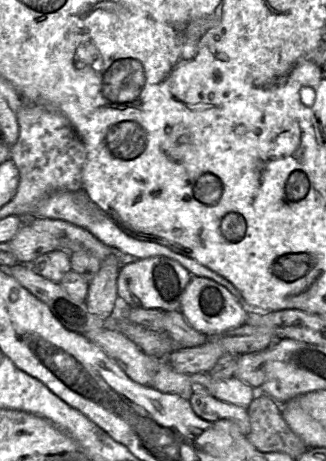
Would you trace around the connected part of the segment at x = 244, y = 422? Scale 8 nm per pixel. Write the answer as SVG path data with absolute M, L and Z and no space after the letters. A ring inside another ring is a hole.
M194 392L189 399L194 413L206 421L228 420L235 423L241 433L247 434L250 430L248 408L219 400L211 395Z

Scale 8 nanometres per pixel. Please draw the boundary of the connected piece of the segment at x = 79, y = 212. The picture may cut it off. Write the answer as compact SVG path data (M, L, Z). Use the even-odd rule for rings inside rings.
M80 190L77 192L54 192L50 194L46 199L44 199L37 207L36 212L30 216L31 218L49 218L49 219L58 219L69 222L73 225L81 227L91 233L94 237L100 240L107 246L114 247L125 254L133 255L137 259L148 258L153 256L166 256L171 259L176 260L182 266L184 266L192 276L203 276L210 278L217 283L221 284L225 288L227 288L231 294L235 294L240 303L243 305L244 310L247 313L250 312L262 312L259 311L258 308L251 306L246 302L241 292L225 277L211 270L210 268L202 265L196 260L187 257L179 252L176 252L170 249L167 246L161 245L157 242L149 241L146 239L138 239L132 237L121 230L109 217L108 215L100 211L92 211L88 205L91 200L87 196L84 190Z

